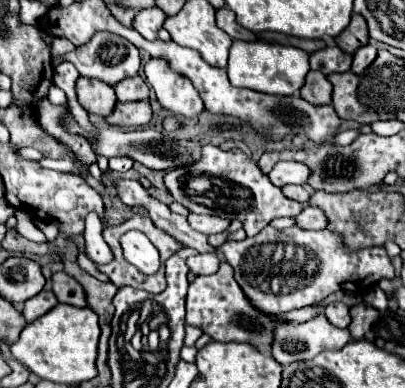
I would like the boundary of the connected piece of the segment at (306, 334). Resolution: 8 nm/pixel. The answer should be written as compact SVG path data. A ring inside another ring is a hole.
M323 313L297 325L279 325L275 329L275 343L271 343L271 355L281 365L293 361L313 359L325 349L341 349L351 341L347 329L339 329L327 321Z

